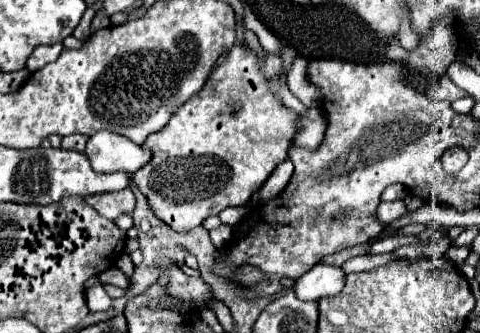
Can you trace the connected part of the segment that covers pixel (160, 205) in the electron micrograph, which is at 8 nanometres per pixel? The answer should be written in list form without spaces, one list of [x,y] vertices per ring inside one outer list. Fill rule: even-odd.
[[[235,43],[235,45],[231,47],[231,53],[227,53],[227,57],[223,57],[223,61],[219,61],[219,69],[215,69],[215,73],[211,73],[211,81],[207,81],[207,85],[203,87],[203,93],[197,93],[195,97],[191,97],[191,101],[187,101],[187,105],[183,105],[183,109],[177,109],[175,115],[171,115],[171,121],[169,121],[159,133],[147,137],[147,141],[145,141],[143,145],[145,145],[147,149],[151,149],[153,157],[151,157],[151,161],[149,161],[143,169],[137,171],[131,179],[133,179],[133,183],[137,185],[137,189],[147,197],[147,203],[149,203],[151,211],[155,213],[155,217],[159,217],[159,219],[161,219],[165,225],[169,225],[173,231],[177,231],[177,233],[187,233],[187,231],[199,227],[207,217],[219,215],[219,211],[223,211],[223,209],[227,209],[227,207],[245,205],[245,203],[251,199],[251,195],[267,181],[267,177],[273,173],[273,169],[275,169],[281,161],[287,159],[287,149],[289,149],[289,145],[291,145],[295,133],[297,133],[295,113],[293,113],[291,109],[287,109],[287,107],[269,91],[269,83],[267,83],[267,79],[263,77],[263,73],[259,71],[259,59],[255,57],[255,53],[253,53],[249,47],[245,47],[245,43],[243,43],[243,45]]]

